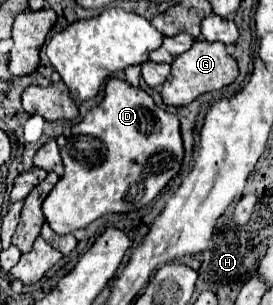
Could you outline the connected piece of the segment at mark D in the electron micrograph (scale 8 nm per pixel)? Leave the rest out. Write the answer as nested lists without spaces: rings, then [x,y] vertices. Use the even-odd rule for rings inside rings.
[[[118,78],[108,80],[104,100],[72,128],[72,136],[68,138],[60,154],[64,162],[64,176],[42,204],[46,222],[60,236],[86,228],[104,214],[128,214],[144,208],[168,186],[168,182],[180,172],[184,162],[178,118],[156,106],[146,90],[134,88],[126,80]]]

